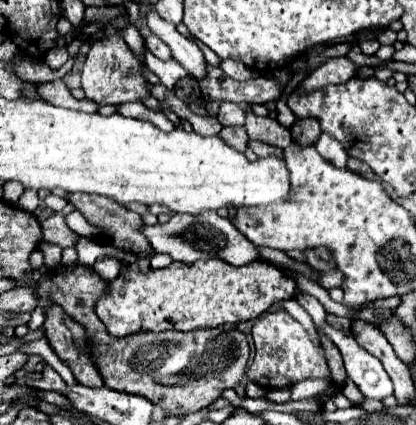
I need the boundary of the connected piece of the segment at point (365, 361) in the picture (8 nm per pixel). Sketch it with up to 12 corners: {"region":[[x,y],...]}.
{"region":[[316,297],[296,301],[312,315],[344,357],[348,377],[364,397],[384,401],[394,383],[380,359],[356,343],[352,333],[326,321]]}

